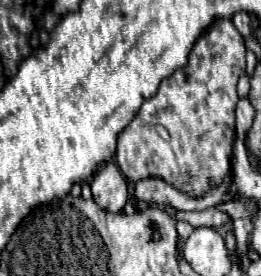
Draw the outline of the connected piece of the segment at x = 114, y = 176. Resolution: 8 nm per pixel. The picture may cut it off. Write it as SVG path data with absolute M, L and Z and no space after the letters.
M114 161L104 163L90 183L92 187L92 199L96 205L100 205L104 211L120 213L128 201L128 187L126 179L120 173L120 169L114 165Z

